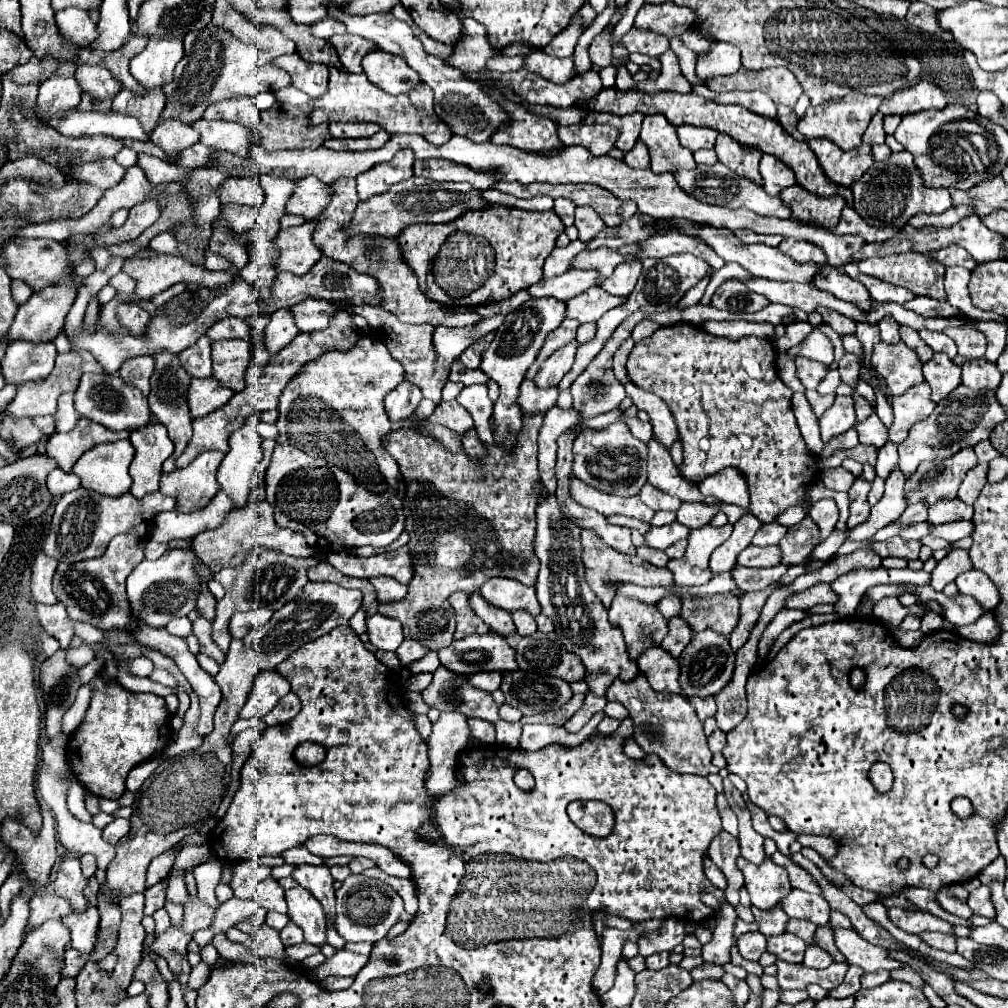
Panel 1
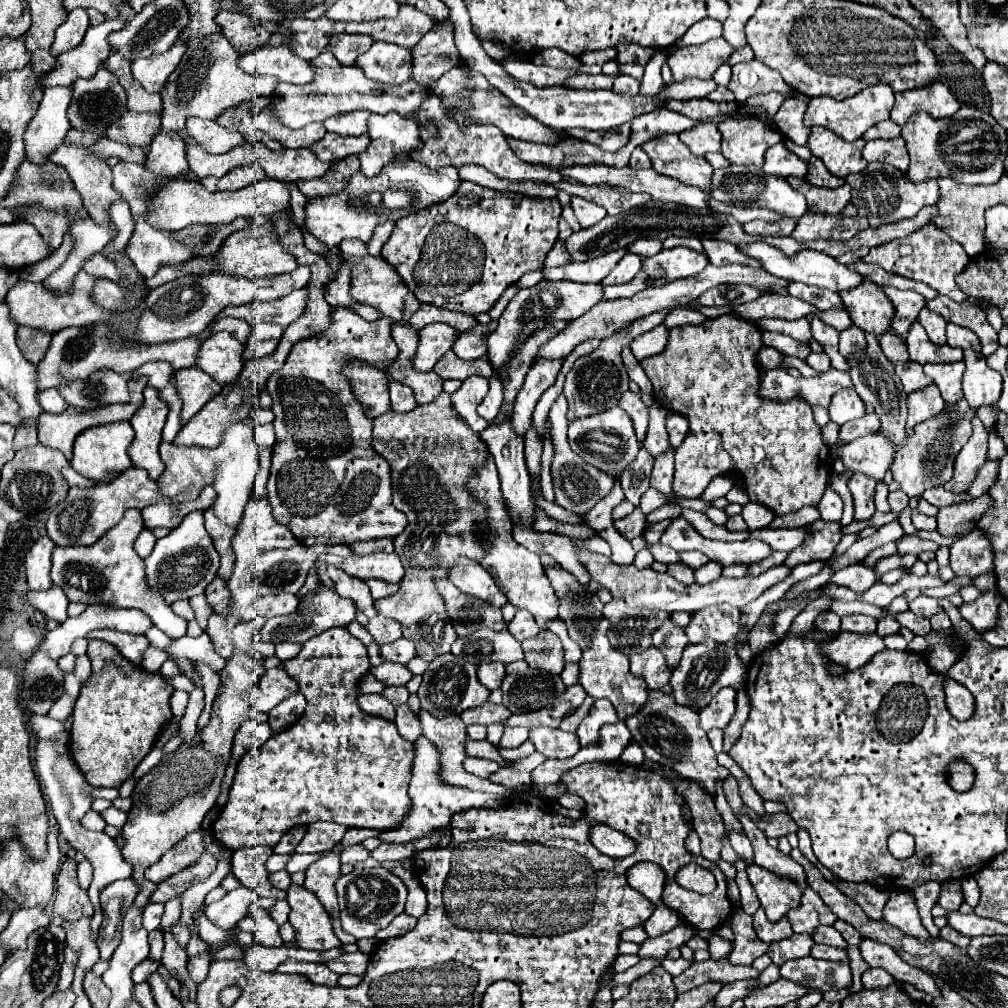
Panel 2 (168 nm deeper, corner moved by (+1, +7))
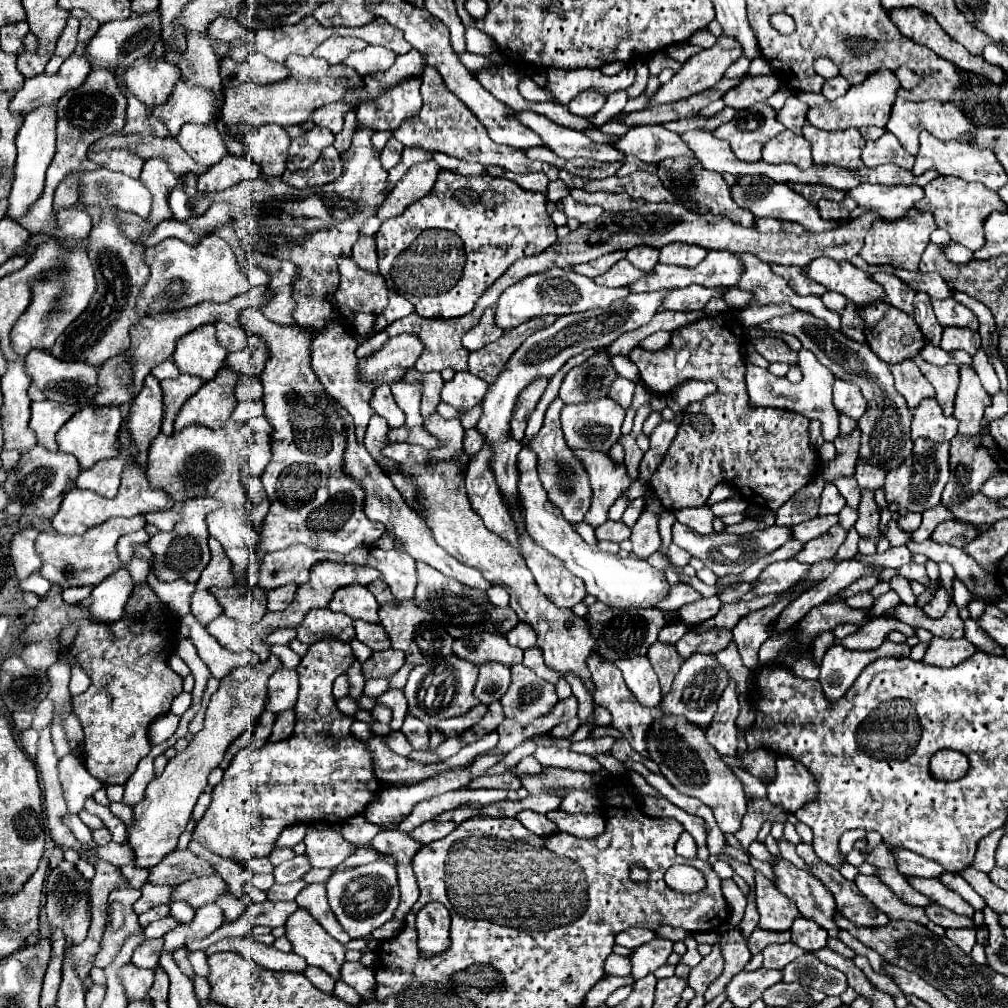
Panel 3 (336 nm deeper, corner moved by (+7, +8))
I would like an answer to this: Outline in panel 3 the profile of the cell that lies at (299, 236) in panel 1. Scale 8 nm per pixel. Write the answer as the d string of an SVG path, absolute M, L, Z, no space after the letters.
M217 234L205 236L197 246L185 244L185 242L175 240L175 238L167 238L157 246L145 248L145 256L147 256L147 264L151 268L151 276L149 276L149 282L145 284L143 294L137 302L137 306L139 306L137 312L141 316L147 316L147 310L149 310L149 304L153 302L153 298L157 298L167 288L167 284L177 280L177 278L185 284L185 296L177 302L167 300L167 304L163 304L165 310L195 306L199 302L227 302L229 298L243 294L255 286L267 286L269 284L267 270L257 266L257 268L251 268L251 274L245 272L239 266L229 242L219 238Z

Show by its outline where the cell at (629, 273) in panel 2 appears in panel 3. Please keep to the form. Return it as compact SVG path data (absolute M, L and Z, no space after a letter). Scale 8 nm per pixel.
M627 258L619 260L611 270L607 270L605 274L597 276L595 282L601 286L609 286L609 288L619 288L619 286L627 286L635 280L639 280L643 276L643 272L639 268L635 268Z

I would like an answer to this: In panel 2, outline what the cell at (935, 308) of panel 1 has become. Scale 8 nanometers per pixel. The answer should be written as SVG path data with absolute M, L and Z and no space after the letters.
M939 295L939 297L931 299L931 301L927 301L927 307L931 311L939 313L945 321L971 329L979 337L985 357L991 355L991 353L995 353L995 349L999 347L999 343L997 343L997 331L989 325L985 313L977 305L973 305L971 301L957 303L953 299L949 299L949 297Z

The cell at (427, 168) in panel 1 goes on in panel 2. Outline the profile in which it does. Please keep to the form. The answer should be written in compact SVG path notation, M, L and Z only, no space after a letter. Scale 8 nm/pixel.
M429 93L429 97L423 101L421 105L421 113L419 113L419 119L423 123L437 123L439 131L437 133L431 133L423 127L421 133L421 139L423 139L423 147L421 151L413 151L413 159L415 161L421 161L421 163L427 163L429 169L441 169L441 167L447 167L447 165L455 165L459 167L461 163L475 163L475 165L483 165L485 169L493 171L497 177L503 177L503 179L511 179L511 181L521 181L521 179L533 179L533 181L549 181L549 183L559 183L563 177L551 169L551 167L545 167L545 165L537 165L537 163L525 163L521 159L517 159L513 153L511 153L511 147L507 143L507 137L493 125L469 125L465 127L463 131L459 129L459 123L453 119L453 113L445 107L445 103L435 97L433 93Z

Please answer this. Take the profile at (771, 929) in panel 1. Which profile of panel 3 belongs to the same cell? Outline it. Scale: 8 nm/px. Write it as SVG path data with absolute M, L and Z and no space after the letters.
M755 928L755 932L747 940L747 946L751 948L753 954L757 954L769 944L783 944L783 942L789 942L789 932L767 932L763 928Z

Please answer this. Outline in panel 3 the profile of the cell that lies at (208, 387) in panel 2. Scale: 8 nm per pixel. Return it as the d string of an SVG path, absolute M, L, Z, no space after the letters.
M179 374L173 380L163 380L161 382L163 400L165 400L165 416L163 416L163 428L161 428L163 434L167 434L167 436L173 434L173 422L175 422L181 406L201 386L203 386L203 380L197 378L197 376L191 376L191 374Z

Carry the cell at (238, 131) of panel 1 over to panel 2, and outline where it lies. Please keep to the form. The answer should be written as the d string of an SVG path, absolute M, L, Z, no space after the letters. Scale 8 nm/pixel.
M197 117L187 119L185 133L189 137L193 137L207 153L213 153L213 155L229 153L231 149L245 143L239 133L233 133L233 131L221 127L217 121L205 121L205 119L197 119Z

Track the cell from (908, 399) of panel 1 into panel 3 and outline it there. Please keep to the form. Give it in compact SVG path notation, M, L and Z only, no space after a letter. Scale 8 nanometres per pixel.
M927 398L915 408L911 438L929 438L933 442L951 440L957 434L957 420L953 416L945 416L935 398Z

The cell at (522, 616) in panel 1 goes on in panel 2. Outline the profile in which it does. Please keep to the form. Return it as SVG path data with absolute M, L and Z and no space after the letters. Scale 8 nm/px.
M525 609L517 611L517 615L513 617L513 621L509 623L509 633L517 639L517 641L525 641L525 639L531 639L539 633L539 625L533 621L533 615Z

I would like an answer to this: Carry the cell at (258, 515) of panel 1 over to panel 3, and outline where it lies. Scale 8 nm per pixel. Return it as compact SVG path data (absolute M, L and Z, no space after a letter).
M209 536L209 548L211 548L211 562L203 570L197 582L197 590L209 590L213 586L235 586L231 562L225 556L221 544L213 536Z

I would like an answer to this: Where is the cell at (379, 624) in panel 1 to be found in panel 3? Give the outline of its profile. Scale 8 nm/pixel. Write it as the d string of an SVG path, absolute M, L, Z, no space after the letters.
M355 620L353 626L357 632L357 638L363 644L367 644L371 650L383 650L391 646L391 642L387 640L387 632L381 624L367 624L363 620Z

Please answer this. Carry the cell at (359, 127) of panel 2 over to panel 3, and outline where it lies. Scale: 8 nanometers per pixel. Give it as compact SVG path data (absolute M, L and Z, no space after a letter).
M333 102L333 104L327 104L327 106L321 106L319 110L315 110L315 114L311 116L311 120L317 124L317 126L325 126L329 128L333 134L341 132L343 128L343 116L347 112L353 112L355 106L353 104L345 104L345 102Z

